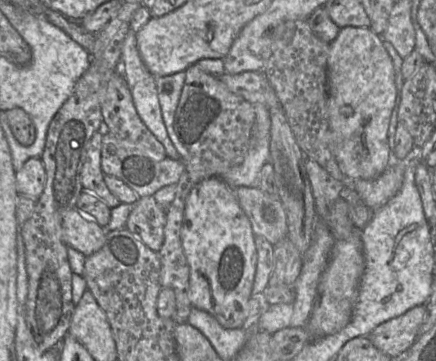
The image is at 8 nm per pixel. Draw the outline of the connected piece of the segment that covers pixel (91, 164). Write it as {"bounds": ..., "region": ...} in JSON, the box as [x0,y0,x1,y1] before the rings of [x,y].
{"bounds":[81,132,120,209],"region":[[[95,132],[86,150],[85,160],[81,170],[83,191],[91,192],[112,209],[120,204],[118,198],[108,189],[104,182],[101,169],[102,135]]]}

